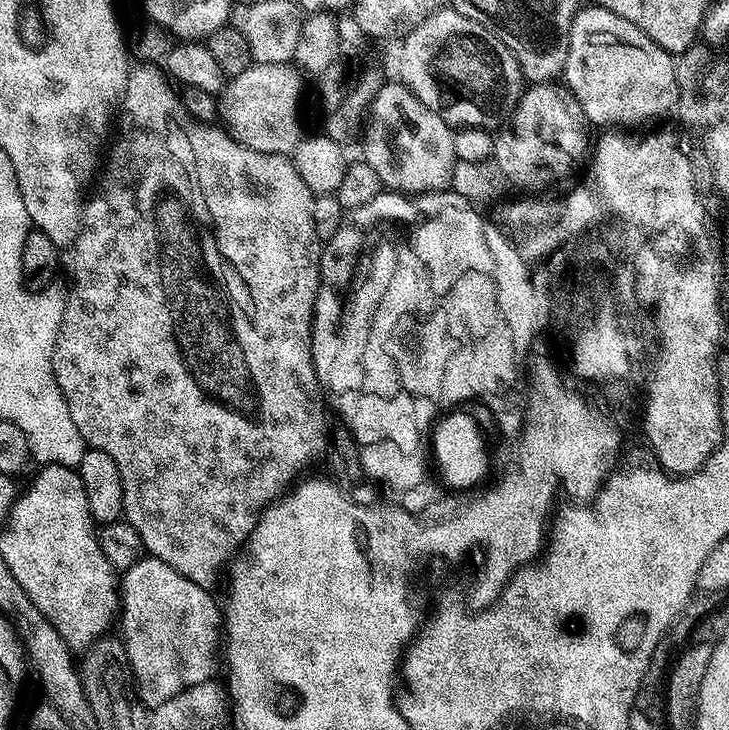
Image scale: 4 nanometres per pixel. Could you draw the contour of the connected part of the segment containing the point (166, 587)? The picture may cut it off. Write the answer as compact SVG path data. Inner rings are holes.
M145 555L123 573L118 591L118 628L120 624L119 631L128 655L134 691L145 708L151 710L162 706L166 698L213 679L212 671L216 664L218 668L218 653L222 648L222 608L209 589L194 586L190 578L178 574L178 570L174 570L157 556Z

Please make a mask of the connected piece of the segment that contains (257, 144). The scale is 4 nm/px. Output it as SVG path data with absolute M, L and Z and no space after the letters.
M255 62L249 63L249 68L244 68L236 77L229 79L225 83L223 92L218 96L218 120L225 132L232 136L244 148L250 150L258 150L266 154L278 154L279 156L288 156L298 146L298 142L302 139L302 131L300 132L300 80L301 75L293 68L291 63L287 64L258 64Z

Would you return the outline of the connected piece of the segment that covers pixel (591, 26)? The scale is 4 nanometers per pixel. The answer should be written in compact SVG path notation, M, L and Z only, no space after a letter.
M589 6L589 8L581 7L579 11L577 11L574 22L570 26L570 46L566 54L566 66L562 73L562 80L574 94L578 106L582 106L584 119L589 125L604 124L600 126L624 126L620 124L640 124L643 120L652 120L655 116L666 115L671 108L673 111L673 109L677 107L680 98L678 82L676 81L676 60L674 59L673 53L662 50L662 46L658 46L646 33L638 30L638 26L634 26L634 22L626 22L626 18L618 18L618 14L595 6Z

